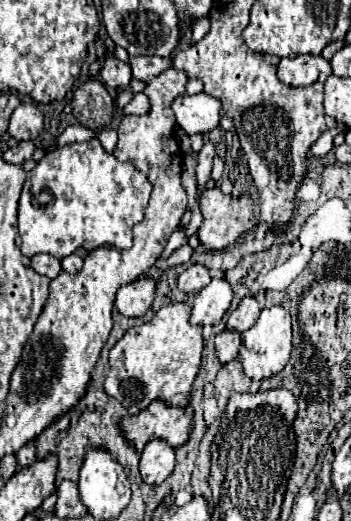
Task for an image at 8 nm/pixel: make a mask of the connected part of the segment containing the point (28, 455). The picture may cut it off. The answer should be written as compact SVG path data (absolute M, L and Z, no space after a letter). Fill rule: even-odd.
M30 441L30 443L26 443L26 445L16 453L16 459L18 459L18 467L20 467L20 469L26 469L28 465L34 465L34 463L36 463L34 451L36 451L36 447L34 447L34 443Z

